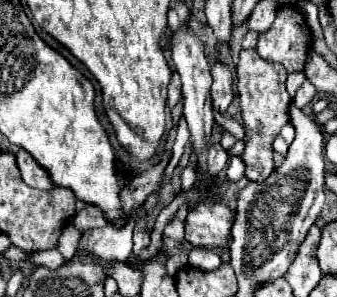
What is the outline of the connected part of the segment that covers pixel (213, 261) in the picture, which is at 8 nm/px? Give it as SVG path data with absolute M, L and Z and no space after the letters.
M197 247L189 252L189 264L191 264L193 268L203 270L203 272L205 272L205 270L211 272L211 270L215 270L215 268L221 264L221 257L214 250Z

